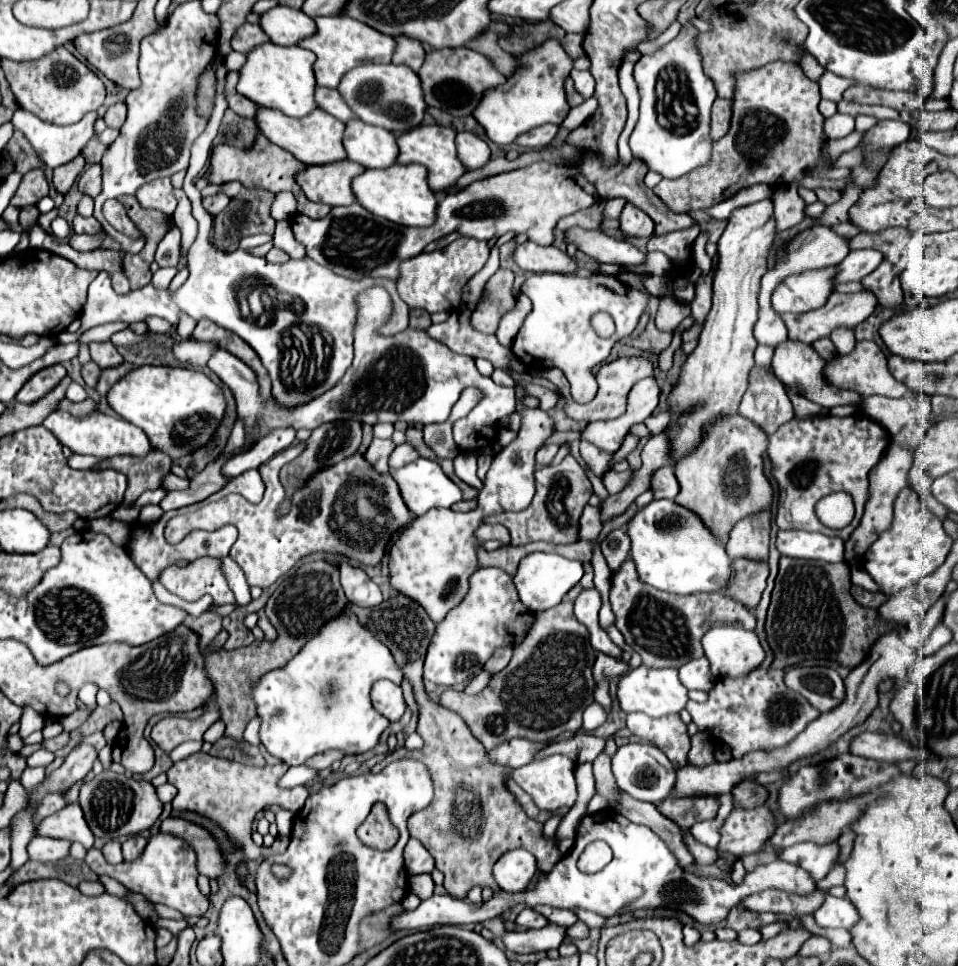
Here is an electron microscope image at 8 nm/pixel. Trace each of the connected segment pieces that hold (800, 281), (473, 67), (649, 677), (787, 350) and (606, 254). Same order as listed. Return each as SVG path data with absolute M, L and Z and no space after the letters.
M836 265L828 269L812 269L786 277L772 295L776 313L808 313L820 309L832 293L832 273Z
M466 47L460 49L436 49L426 53L426 61L420 67L418 73L422 81L422 91L424 91L424 101L428 107L444 107L448 109L454 117L466 117L472 115L474 107L480 103L482 93L488 87L502 85L506 77L494 69L494 65L480 53L470 51Z
M638 665L636 669L620 677L616 699L624 713L642 711L650 717L664 717L670 713L680 713L686 707L688 689L684 689L684 685L680 683L676 669L648 669L646 665Z
M788 339L786 343L782 343L782 345L776 347L774 359L772 359L772 369L774 369L776 377L778 377L784 385L790 385L790 383L800 385L800 393L802 393L806 399L810 399L810 401L814 401L814 403L818 403L818 405L822 405L822 407L826 407L826 409L832 409L832 407L836 407L836 405L856 405L856 409L862 411L862 401L864 401L864 399L862 399L858 393L852 393L852 391L846 391L846 389L836 389L836 387L832 387L832 385L824 379L824 375L822 375L824 363L826 363L826 361L824 361L810 345L804 345L804 343L800 343L800 341L790 341L790 339Z
M572 227L564 233L566 245L576 245L578 251L590 255L600 263L616 263L616 265L638 265L644 263L646 255L640 253L626 241L616 241L602 233L600 229L588 231L582 227Z

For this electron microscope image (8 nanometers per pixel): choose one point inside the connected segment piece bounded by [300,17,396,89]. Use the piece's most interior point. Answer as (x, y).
(340, 43)

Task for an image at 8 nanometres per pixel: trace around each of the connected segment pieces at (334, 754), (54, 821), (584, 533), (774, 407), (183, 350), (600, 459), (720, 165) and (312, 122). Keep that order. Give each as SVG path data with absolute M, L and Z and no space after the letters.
M324 751L324 753L316 755L316 757L310 757L304 765L306 765L306 767L312 767L312 769L316 769L316 771L320 771L320 769L330 767L332 761L342 759L342 757L344 757L344 753L340 753L340 751Z
M68 803L64 809L56 811L54 815L44 817L44 821L38 823L36 831L38 831L38 835L44 835L44 837L78 841L86 849L90 849L94 845L94 835L88 829L78 803Z
M586 505L580 517L580 539L596 539L602 529L600 523L600 507Z
M754 365L748 377L748 389L742 397L738 413L764 429L766 435L794 417L792 403L786 395L784 385L774 377L772 369Z
M182 341L180 345L174 345L174 355L182 363L202 367L208 363L212 353L218 349L218 345L212 343L200 343L200 341Z
M582 441L582 459L586 461L586 465L590 467L590 471L596 477L604 477L604 473L612 467L612 453L604 453L602 449L598 449L596 445L592 445L590 441Z
M772 61L762 69L734 73L736 89L732 95L732 123L728 133L712 143L708 165L692 169L678 179L662 179L654 193L674 211L688 213L712 207L740 189L766 183L782 185L806 177L806 171L822 163L822 151L828 143L824 135L824 117L818 111L818 83L808 79L800 65Z
M258 107L256 117L254 117L260 133L264 133L264 137L268 137L268 141L272 141L274 145L290 151L298 161L302 161L304 165L324 165L324 163L332 163L332 161L340 161L346 157L344 147L342 147L342 135L344 135L344 123L338 121L336 117L328 115L322 109L314 109L308 117L304 119L292 119L276 109L264 109Z

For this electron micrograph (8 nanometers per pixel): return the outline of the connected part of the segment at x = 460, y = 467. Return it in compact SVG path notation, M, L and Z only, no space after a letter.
M458 453L454 459L454 473L458 479L468 483L474 489L482 489L482 481L476 475L476 455L474 453Z

